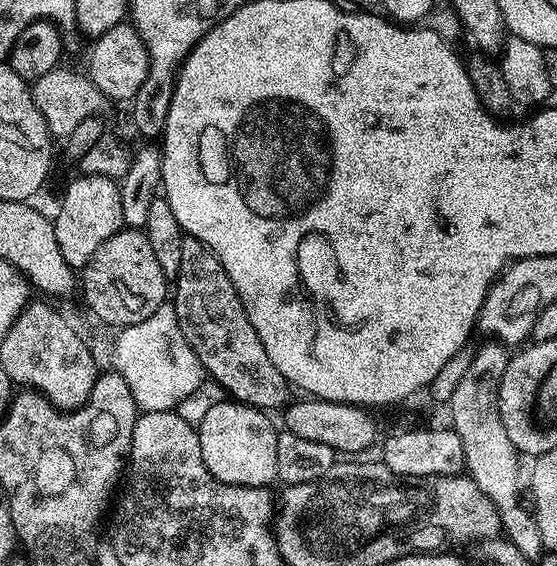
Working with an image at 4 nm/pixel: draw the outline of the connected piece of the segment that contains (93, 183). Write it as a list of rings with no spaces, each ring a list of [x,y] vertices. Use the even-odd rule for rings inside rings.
[[[77,175],[77,180],[72,180],[68,184],[68,189],[64,192],[64,197],[60,200],[60,209],[54,215],[56,226],[56,237],[58,246],[62,250],[62,258],[74,270],[83,269],[85,264],[94,258],[94,250],[106,242],[114,233],[121,231],[125,227],[122,216],[122,198],[120,197],[120,184],[117,181],[105,176],[85,176]]]

